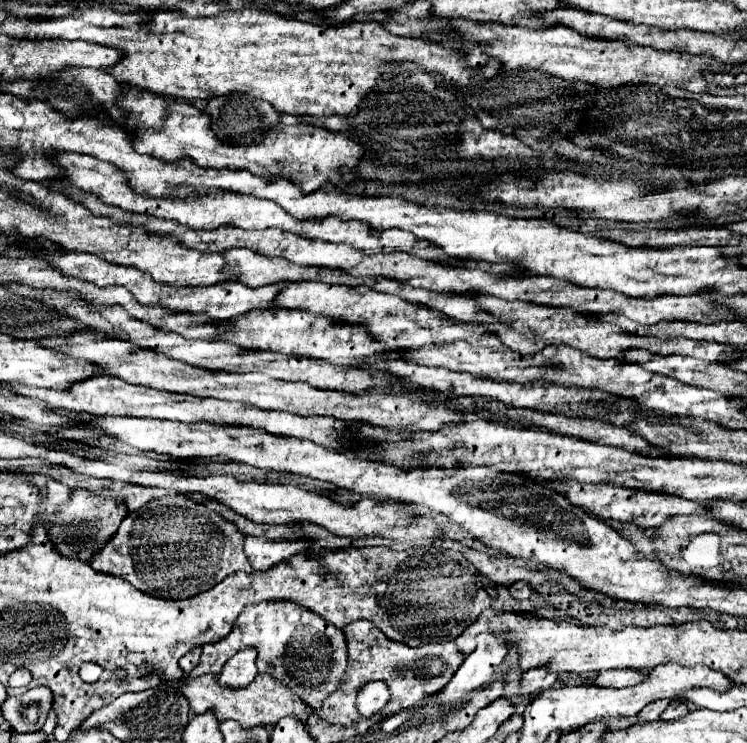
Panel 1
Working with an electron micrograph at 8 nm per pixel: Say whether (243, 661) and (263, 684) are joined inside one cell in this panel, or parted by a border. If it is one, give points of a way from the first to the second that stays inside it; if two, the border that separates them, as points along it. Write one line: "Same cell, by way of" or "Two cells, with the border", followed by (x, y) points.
Two cells, with the border (218, 675), (220, 686), (240, 689), (248, 687), (259, 673)

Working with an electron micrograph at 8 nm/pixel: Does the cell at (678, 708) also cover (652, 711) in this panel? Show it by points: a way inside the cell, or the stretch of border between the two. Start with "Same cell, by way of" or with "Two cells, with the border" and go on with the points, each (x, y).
Two cells, with the border (659, 719), (660, 714), (662, 714), (662, 712), (668, 707), (670, 701)

